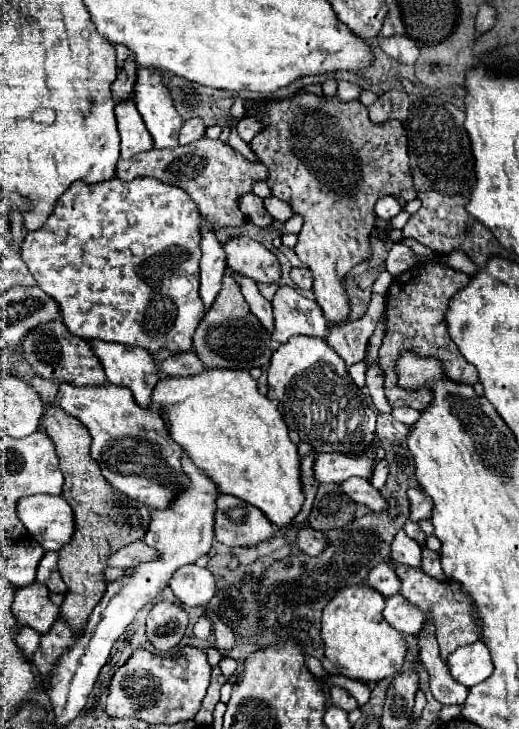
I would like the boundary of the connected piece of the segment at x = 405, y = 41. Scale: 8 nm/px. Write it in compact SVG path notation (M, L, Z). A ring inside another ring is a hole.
M391 35L391 37L385 37L379 41L379 47L391 55L393 59L397 59L399 63L405 63L405 65L413 65L419 57L419 47L417 43L411 39L411 37L405 37L405 35Z

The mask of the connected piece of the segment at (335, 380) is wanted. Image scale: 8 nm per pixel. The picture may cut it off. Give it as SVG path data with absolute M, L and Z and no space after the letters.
M291 337L285 345L273 353L269 363L269 393L267 397L279 401L279 411L289 425L289 429L297 431L301 441L311 443L317 453L361 453L367 445L375 441L375 413L369 407L363 391L353 383L347 373L343 359L327 345L325 339L319 337Z

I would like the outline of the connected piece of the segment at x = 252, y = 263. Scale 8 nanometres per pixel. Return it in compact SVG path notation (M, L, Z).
M235 237L225 243L227 265L255 283L277 283L281 279L281 265L277 257L259 241L249 237Z

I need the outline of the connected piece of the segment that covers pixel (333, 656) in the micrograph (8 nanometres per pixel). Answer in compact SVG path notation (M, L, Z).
M365 583L341 589L341 593L337 593L333 601L325 605L321 621L325 657L341 669L341 675L349 679L377 683L383 675L395 677L399 673L407 653L407 641L383 619L383 607L385 597L377 593L377 589L369 589Z

